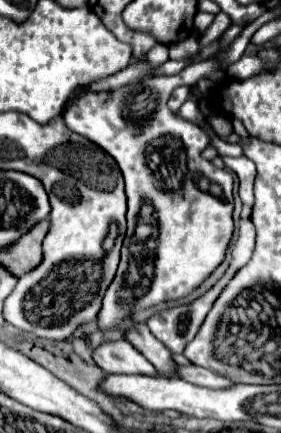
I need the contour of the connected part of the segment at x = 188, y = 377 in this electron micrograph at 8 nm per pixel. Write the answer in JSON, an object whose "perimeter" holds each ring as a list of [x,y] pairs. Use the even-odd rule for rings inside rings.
{"perimeter":[[[178,365],[176,375],[188,383],[202,385],[202,387],[228,387],[228,383],[232,383],[230,379],[224,379],[212,373],[210,369],[204,369],[198,365]]]}

